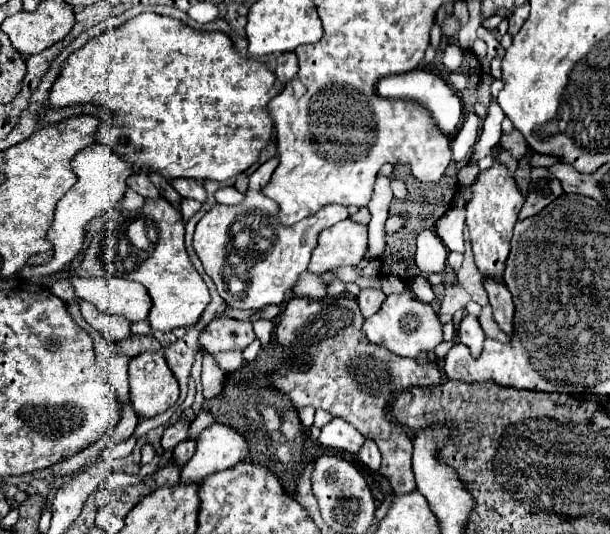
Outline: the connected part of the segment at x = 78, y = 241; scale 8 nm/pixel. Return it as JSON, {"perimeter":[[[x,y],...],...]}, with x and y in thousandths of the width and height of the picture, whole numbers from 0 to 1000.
{"perimeter":[[[154,268],[141,279],[134,279],[131,287],[125,287],[118,298],[118,313],[121,313],[128,339],[95,376],[92,399],[89,399],[89,418],[75,440],[75,448],[89,463],[89,481],[75,496],[49,500],[41,496],[33,507],[33,517],[44,524],[56,515],[82,515],[89,507],[108,504],[111,493],[134,470],[144,418],[154,406],[180,395],[184,388],[190,388],[200,376],[203,358],[207,358],[207,335],[216,328],[216,313],[203,298],[197,298],[184,279],[177,279],[177,272],[167,272],[167,268]]]}

